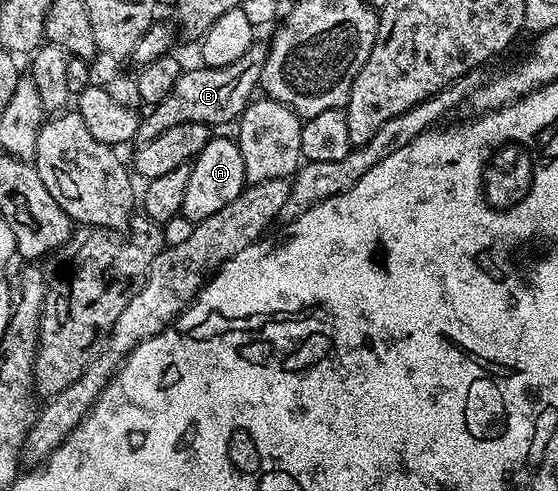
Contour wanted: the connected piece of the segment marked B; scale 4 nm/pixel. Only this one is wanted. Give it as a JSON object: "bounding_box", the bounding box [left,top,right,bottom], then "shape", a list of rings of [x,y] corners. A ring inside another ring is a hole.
{"bounding_box":[137,41,268,143],"shape":[[[257,41],[247,49],[247,53],[243,53],[243,57],[239,57],[239,61],[235,61],[229,67],[197,65],[194,71],[182,70],[179,81],[175,81],[175,89],[171,89],[171,93],[167,93],[163,101],[156,103],[149,116],[146,114],[142,118],[137,130],[137,139],[141,143],[147,143],[159,137],[159,133],[167,133],[167,129],[172,129],[174,125],[183,125],[191,121],[214,125],[240,120],[254,98],[253,90],[256,87],[258,90],[268,56],[268,46],[264,42],[261,44],[261,41]]]}

